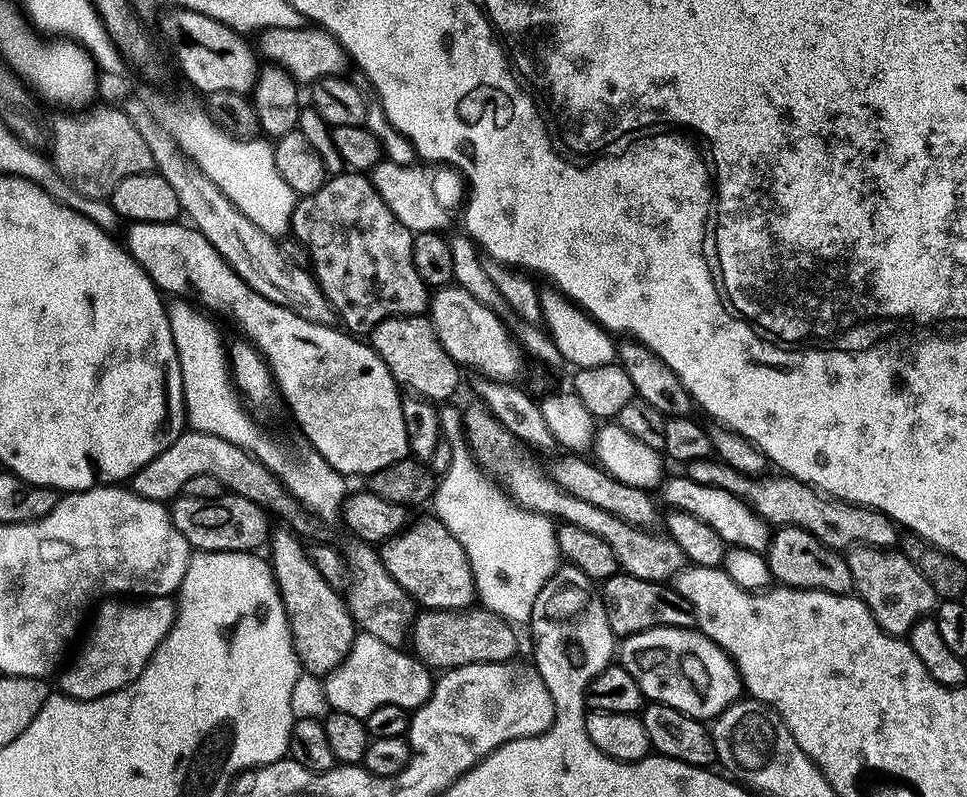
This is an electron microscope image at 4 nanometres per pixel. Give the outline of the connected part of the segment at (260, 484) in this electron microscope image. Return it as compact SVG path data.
M191 430L181 432L177 440L170 442L170 446L162 450L162 454L150 458L146 466L135 472L130 478L130 488L142 498L164 504L177 499L178 494L187 489L184 487L199 476L213 476L218 483L228 487L225 489L229 493L245 496L247 500L254 501L269 513L274 512L288 523L285 525L293 529L300 530L304 524L306 513L299 501L283 487L280 480L266 466L260 464L246 450L231 445L227 440L212 433Z

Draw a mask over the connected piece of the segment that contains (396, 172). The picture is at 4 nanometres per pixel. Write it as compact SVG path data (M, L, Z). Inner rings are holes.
M386 158L372 168L370 179L394 216L413 234L445 231L444 228L452 220L455 206L459 207L464 200L463 177L447 165L406 166L398 165Z

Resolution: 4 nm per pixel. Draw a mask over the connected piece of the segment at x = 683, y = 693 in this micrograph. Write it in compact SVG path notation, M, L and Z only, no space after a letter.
M651 628L623 637L618 646L618 662L638 682L647 701L668 705L705 722L735 703L744 688L734 664L712 660L712 656L720 655L717 644L694 628Z

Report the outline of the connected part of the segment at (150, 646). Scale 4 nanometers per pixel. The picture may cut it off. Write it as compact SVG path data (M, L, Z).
M152 598L147 602L132 603L136 604L104 604L97 610L96 621L92 624L92 633L89 634L80 657L68 669L65 667L59 673L59 676L61 675L59 691L63 695L72 700L93 700L99 696L117 692L119 688L128 687L148 665L148 659L155 654L156 647L168 637L168 632L172 629L173 622L176 621L178 608L168 598Z

